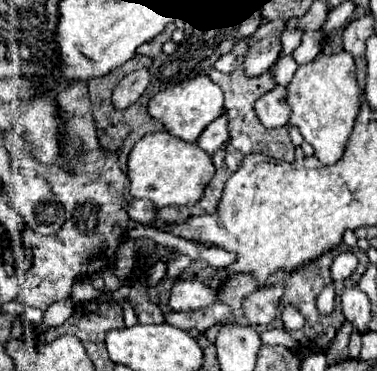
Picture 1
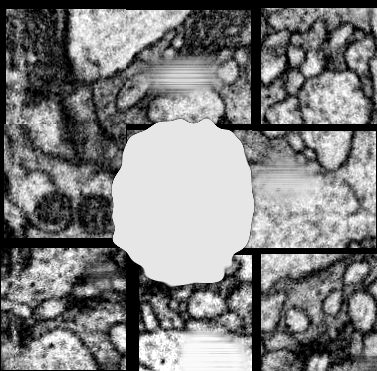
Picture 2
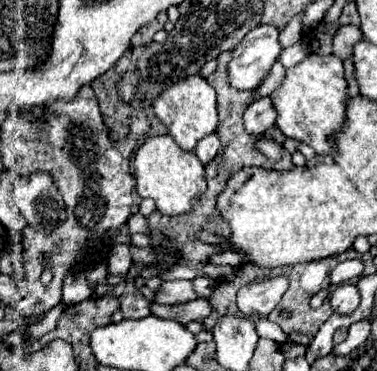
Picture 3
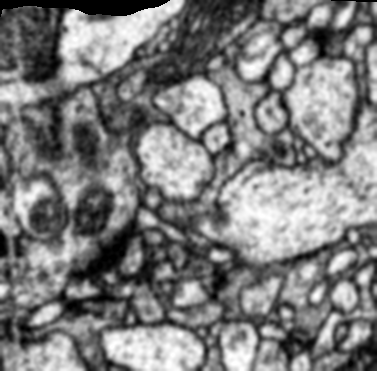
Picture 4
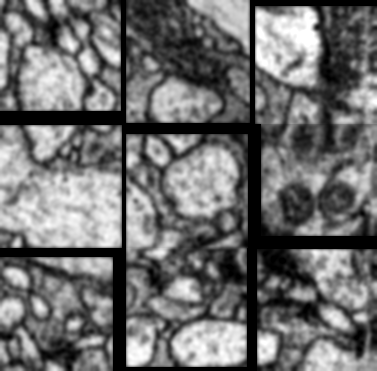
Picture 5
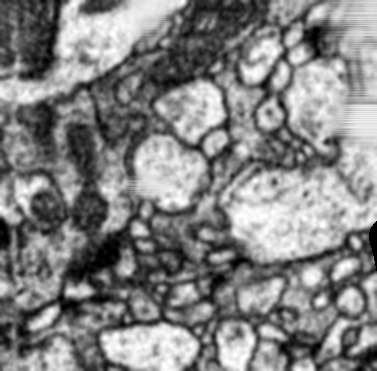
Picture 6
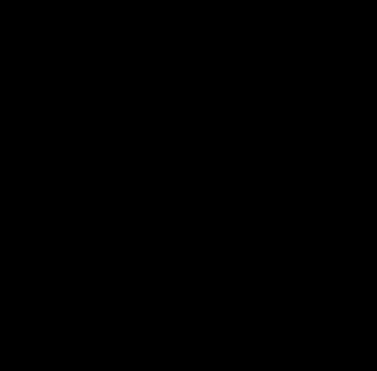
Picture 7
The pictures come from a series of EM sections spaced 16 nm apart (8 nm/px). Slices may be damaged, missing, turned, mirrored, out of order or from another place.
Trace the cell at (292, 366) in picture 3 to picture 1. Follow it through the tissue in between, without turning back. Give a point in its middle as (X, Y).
(313, 367)

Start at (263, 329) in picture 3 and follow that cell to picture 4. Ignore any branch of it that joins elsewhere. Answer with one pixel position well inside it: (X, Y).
(267, 330)

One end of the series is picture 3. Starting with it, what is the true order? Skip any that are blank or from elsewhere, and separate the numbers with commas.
3, 6, 4, 5, 1, 2

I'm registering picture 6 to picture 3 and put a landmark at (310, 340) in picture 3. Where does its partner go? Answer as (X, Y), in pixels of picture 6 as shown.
(317, 342)

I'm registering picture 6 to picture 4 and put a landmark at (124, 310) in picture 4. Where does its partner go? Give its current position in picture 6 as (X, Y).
(122, 311)

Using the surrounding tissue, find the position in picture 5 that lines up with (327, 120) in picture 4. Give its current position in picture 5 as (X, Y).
(48, 104)

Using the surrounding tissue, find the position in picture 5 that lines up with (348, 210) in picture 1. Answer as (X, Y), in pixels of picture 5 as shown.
(17, 215)

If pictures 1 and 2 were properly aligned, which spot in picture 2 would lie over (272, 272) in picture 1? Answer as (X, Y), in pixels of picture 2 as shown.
(277, 278)

